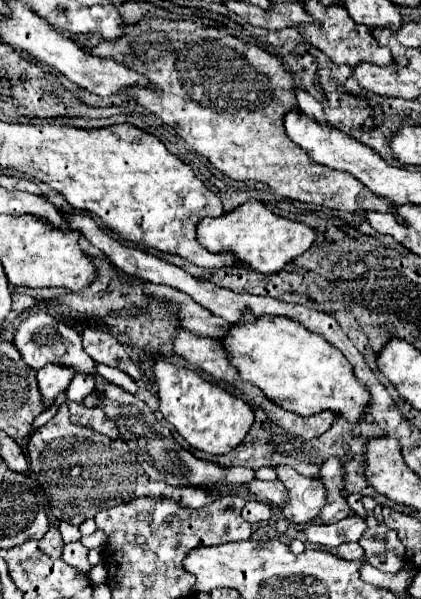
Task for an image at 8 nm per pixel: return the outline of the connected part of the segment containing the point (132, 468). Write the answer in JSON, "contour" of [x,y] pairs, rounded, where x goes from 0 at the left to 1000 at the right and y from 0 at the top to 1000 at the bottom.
{"contour":[[[143,676],[138,689],[71,726],[67,760],[71,780],[119,833],[124,860],[171,876],[190,876],[200,866],[223,863],[238,850],[261,850],[328,830],[413,833],[432,846],[451,850],[485,846],[518,833],[513,823],[494,823],[470,813],[409,813],[385,803],[352,803],[333,773],[290,733],[257,733],[209,713],[171,710],[157,676]]]}

